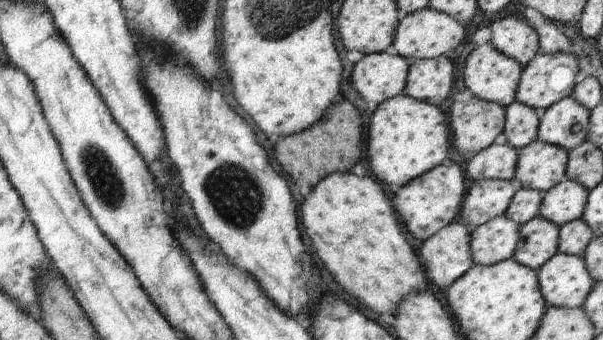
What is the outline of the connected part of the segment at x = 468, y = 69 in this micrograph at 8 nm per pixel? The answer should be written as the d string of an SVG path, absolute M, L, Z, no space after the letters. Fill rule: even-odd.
M490 42L478 46L467 57L464 68L464 84L467 92L472 92L478 98L497 102L507 107L515 101L516 89L524 66L517 60L496 50Z

